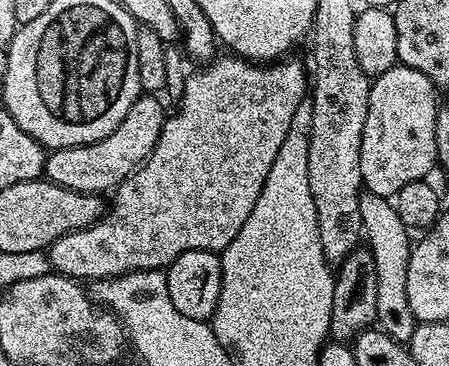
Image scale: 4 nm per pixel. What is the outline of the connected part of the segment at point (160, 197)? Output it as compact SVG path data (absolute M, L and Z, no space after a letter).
M217 56L211 62L193 69L186 80L185 94L178 101L176 114L169 113L164 119L164 127L150 152L148 161L140 167L136 173L128 177L121 186L116 187L114 197L110 202L110 209L103 218L99 218L93 226L87 226L81 230L70 232L58 240L54 240L48 247L48 265L55 273L65 274L68 278L77 280L95 280L97 278L117 278L120 274L129 274L135 270L158 270L167 268L175 258L182 256L182 252L191 250L215 250L222 252L238 236L242 224L246 224L246 216L254 212L254 204L262 192L262 184L266 184L266 176L270 176L270 164L274 164L274 156L278 156L278 148L282 148L282 140L294 129L292 122L300 105L305 105L306 95L310 90L310 74L300 62L288 62L292 60L277 60L271 64L253 64L246 58L235 56Z

